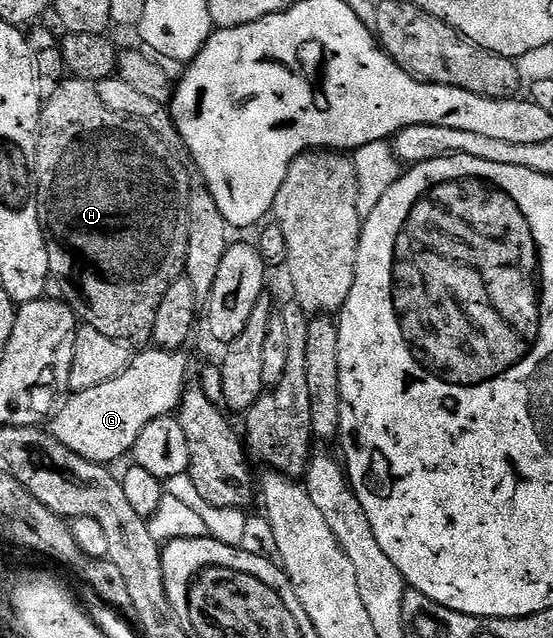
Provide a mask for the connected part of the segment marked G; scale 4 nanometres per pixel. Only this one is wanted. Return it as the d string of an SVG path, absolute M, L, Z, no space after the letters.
M152 350L145 351L142 355L134 354L130 358L129 368L123 373L119 373L119 377L115 377L103 385L95 385L95 389L70 394L58 406L51 419L51 423L53 422L51 434L57 438L57 442L67 445L67 449L71 449L71 453L79 453L79 457L83 457L87 461L113 465L116 459L121 459L124 455L126 458L132 452L139 433L143 433L143 429L147 429L147 425L151 421L172 416L181 404L181 394L185 392L187 386L185 378L189 375L189 359L181 351Z

